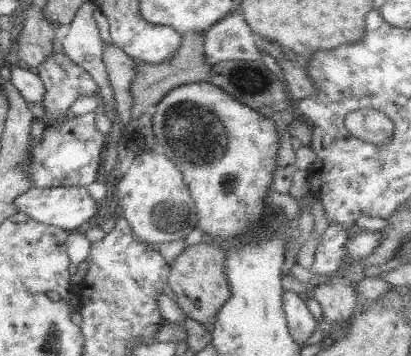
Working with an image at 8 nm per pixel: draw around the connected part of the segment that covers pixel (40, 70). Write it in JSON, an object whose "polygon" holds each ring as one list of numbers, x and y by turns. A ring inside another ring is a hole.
{"polygon":[[52,51,40,64,37,69,37,75,45,87,45,96,43,96,42,105,45,108,45,118,42,120,45,126,63,125,65,112,71,111,71,107,79,97,87,96,101,98,99,86,91,75,80,65,71,61,67,54]]}

